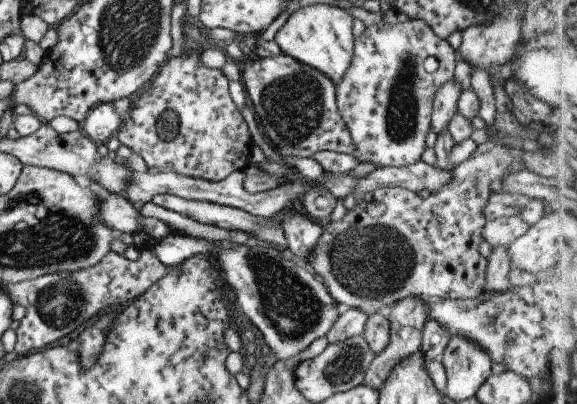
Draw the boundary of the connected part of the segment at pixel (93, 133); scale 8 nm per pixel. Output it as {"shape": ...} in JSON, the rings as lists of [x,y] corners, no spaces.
{"shape":[[[112,102],[102,103],[90,110],[80,129],[95,145],[106,145],[120,130],[124,124],[122,121],[122,116],[115,112]]]}

